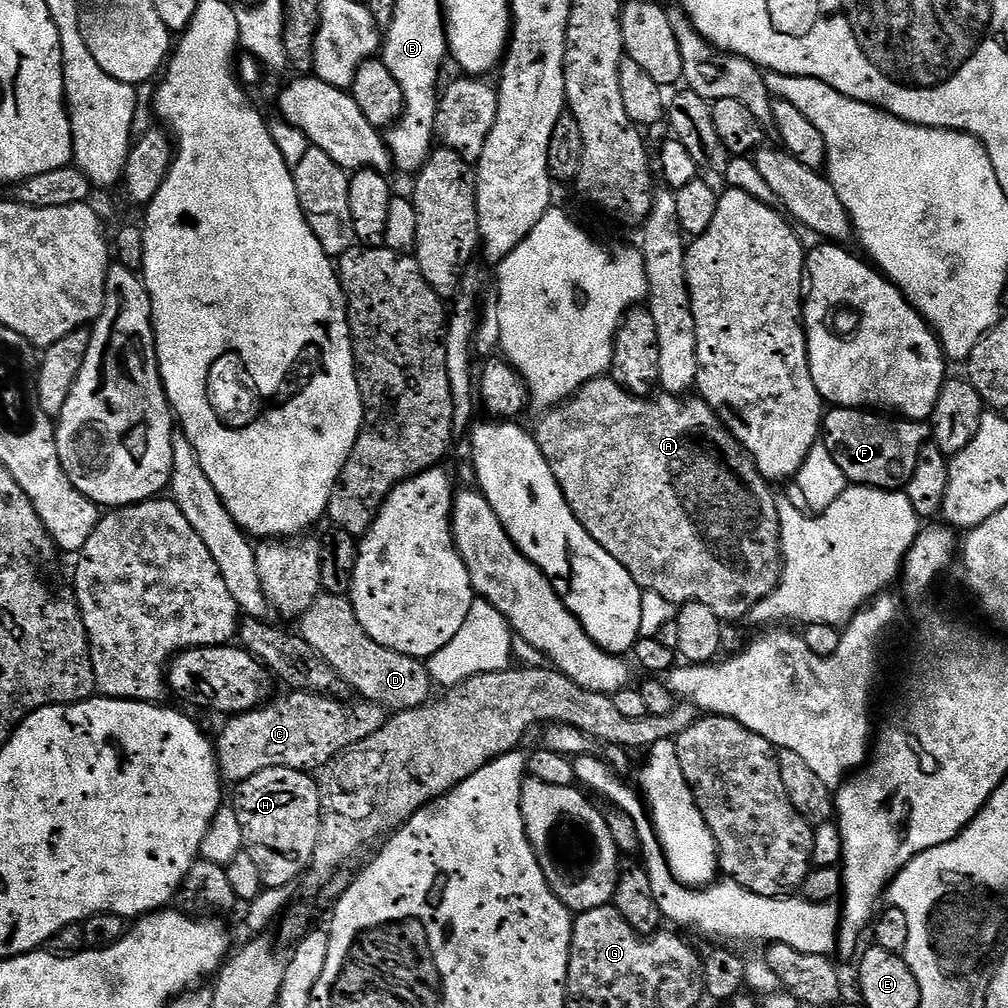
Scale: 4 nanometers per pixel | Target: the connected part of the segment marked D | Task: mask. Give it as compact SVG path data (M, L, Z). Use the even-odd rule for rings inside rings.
M321 594L310 610L299 617L299 624L299 636L344 679L351 691L353 688L360 695L357 697L370 704L379 704L393 713L421 708L423 704L429 703L434 681L428 675L427 663L374 642L374 638L362 630L362 622L358 622L354 614L351 599Z

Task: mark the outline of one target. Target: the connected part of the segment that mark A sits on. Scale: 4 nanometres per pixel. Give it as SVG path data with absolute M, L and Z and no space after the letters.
M610 378L591 380L583 384L574 395L569 396L562 404L549 408L534 427L534 435L538 446L542 450L542 458L550 462L550 470L578 522L610 554L610 558L618 558L622 566L634 578L636 585L642 590L662 594L674 605L702 602L702 606L710 606L714 614L722 622L728 620L741 620L758 606L779 584L782 557L780 549L780 522L777 508L778 496L771 492L769 481L756 469L751 456L745 454L740 443L734 439L724 427L720 419L714 414L712 407L702 399L681 399L679 396L656 394L651 398L642 396L629 396L622 386L618 386Z

